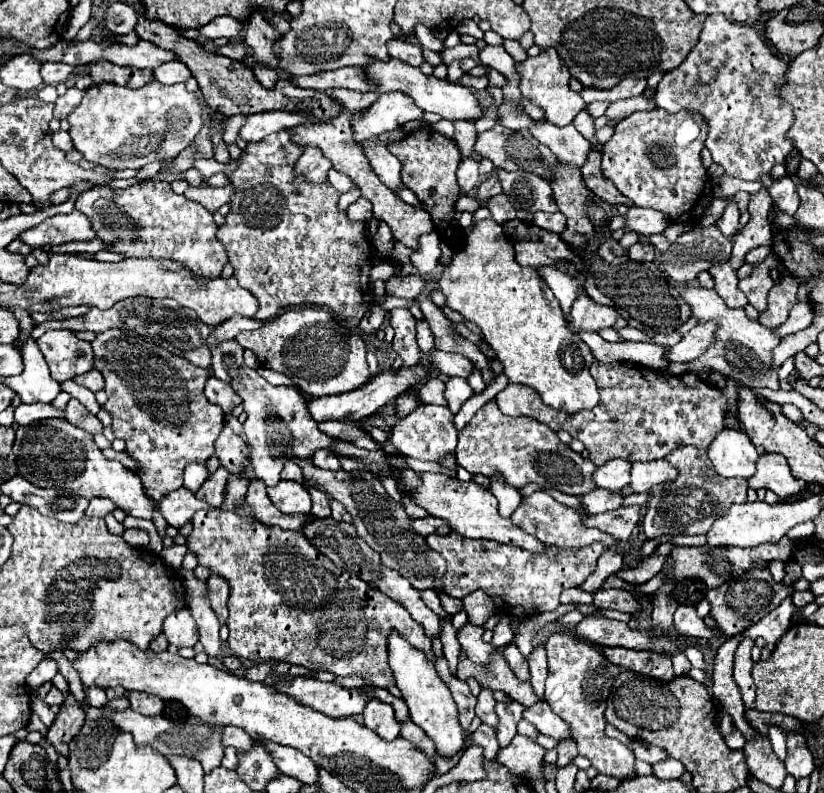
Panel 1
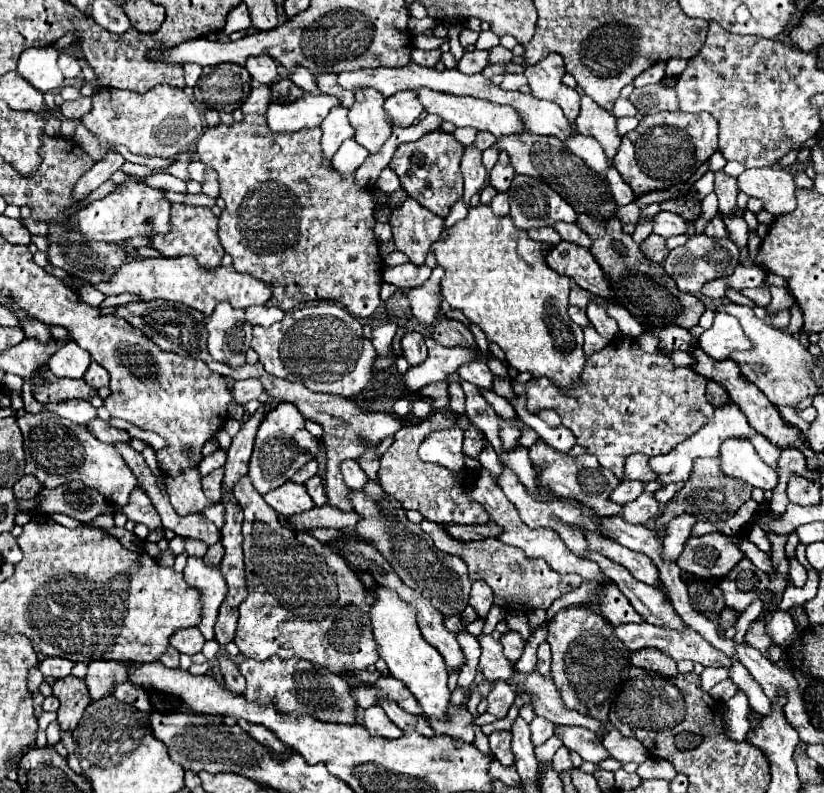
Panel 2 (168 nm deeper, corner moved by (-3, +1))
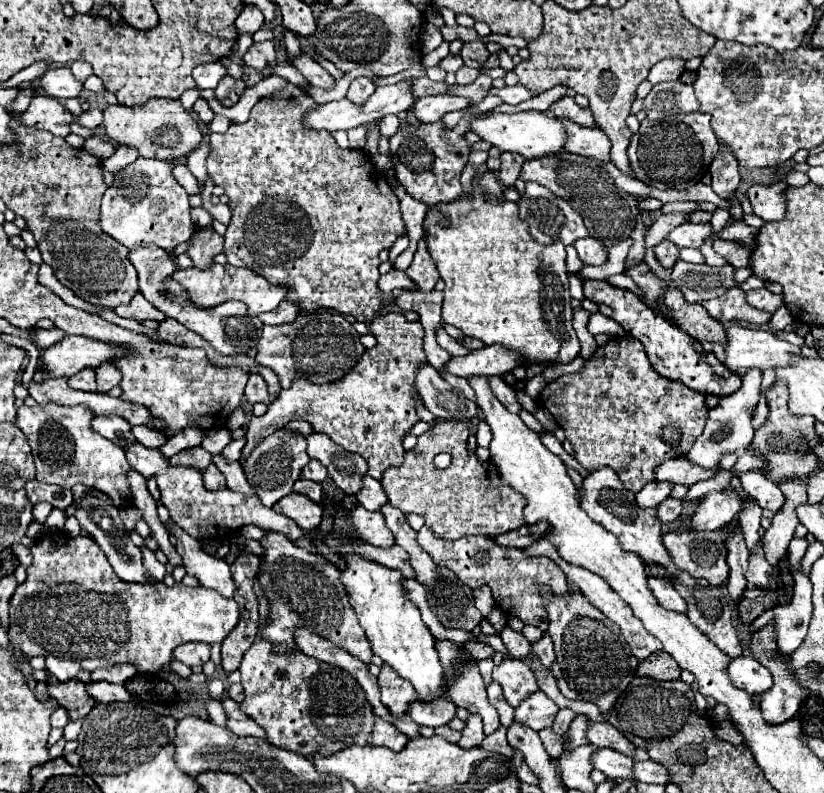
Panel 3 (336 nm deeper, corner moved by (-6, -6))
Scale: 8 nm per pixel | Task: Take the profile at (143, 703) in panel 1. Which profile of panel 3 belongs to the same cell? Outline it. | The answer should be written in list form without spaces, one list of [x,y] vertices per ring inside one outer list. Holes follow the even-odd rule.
[[[99,682],[99,684],[91,684],[87,688],[87,692],[91,692],[91,696],[97,702],[131,702],[133,696],[127,692],[125,686],[119,684],[109,684],[109,682]]]

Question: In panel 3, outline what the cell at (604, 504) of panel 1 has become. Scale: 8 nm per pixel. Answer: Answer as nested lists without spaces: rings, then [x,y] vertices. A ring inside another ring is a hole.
[[[649,482],[647,486],[641,488],[641,492],[635,494],[635,502],[639,508],[655,508],[661,500],[665,500],[671,492],[673,484],[663,484],[663,482]]]

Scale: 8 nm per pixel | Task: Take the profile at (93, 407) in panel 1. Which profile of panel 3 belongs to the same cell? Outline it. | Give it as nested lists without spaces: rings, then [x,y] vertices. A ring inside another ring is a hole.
[[[144,425],[132,426],[132,433],[136,440],[147,448],[158,449],[167,442],[165,434]]]

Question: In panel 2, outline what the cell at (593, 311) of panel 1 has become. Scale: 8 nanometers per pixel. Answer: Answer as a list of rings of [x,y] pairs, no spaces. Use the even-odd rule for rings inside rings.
[[[574,281],[571,283],[571,291],[569,296],[569,304],[570,305],[576,305],[576,307],[586,307],[588,305],[588,302],[590,301],[590,293],[586,290],[583,290],[581,288],[575,288],[574,286],[578,286]]]

